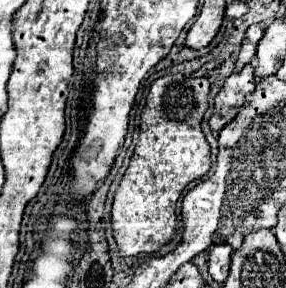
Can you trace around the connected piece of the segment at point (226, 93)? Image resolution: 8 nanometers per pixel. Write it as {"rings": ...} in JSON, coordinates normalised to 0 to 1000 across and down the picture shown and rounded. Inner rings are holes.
{"rings":[[[857,226],[836,253],[815,253],[787,274],[780,309],[752,337],[752,392],[731,413],[745,455],[773,455],[857,358],[857,330],[892,316],[885,226]]]}

